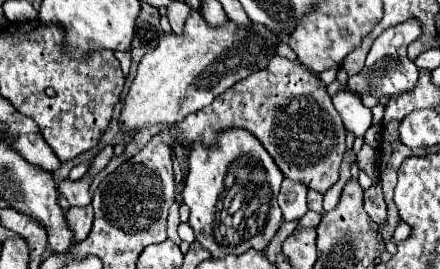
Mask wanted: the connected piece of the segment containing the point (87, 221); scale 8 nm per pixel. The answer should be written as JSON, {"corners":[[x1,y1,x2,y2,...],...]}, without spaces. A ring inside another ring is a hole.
{"corners":[[87,205,85,209,81,209,81,207,71,207,67,213,65,213,65,217,67,217,67,223,69,223,69,227,73,229,73,233,75,233,75,241,79,243,79,241,83,241,87,235,89,235,89,231,91,231,91,221,93,221,93,207,91,205]]}

